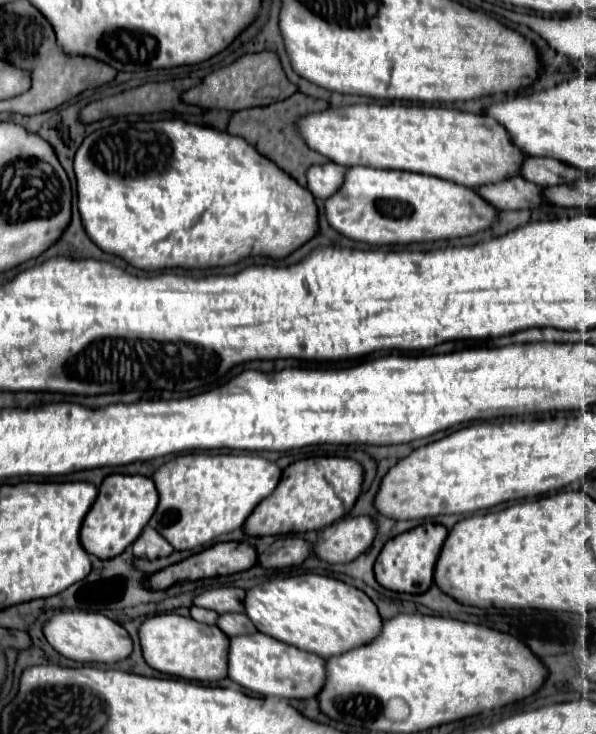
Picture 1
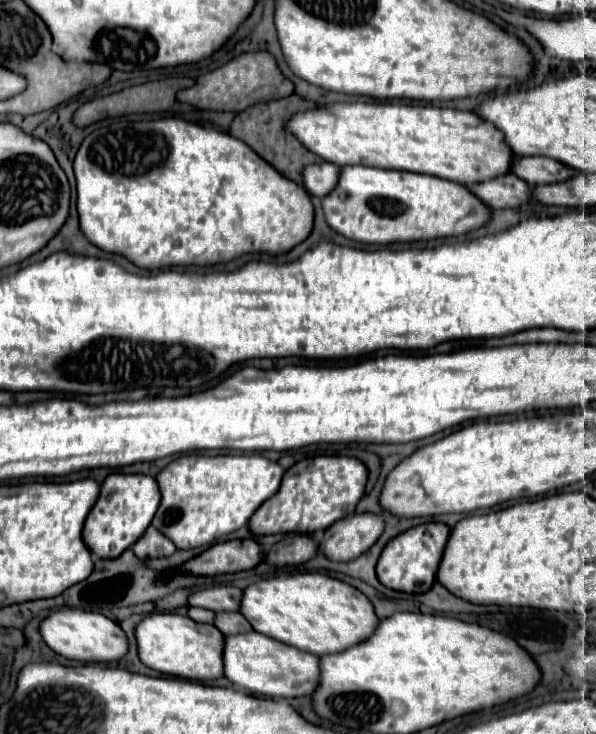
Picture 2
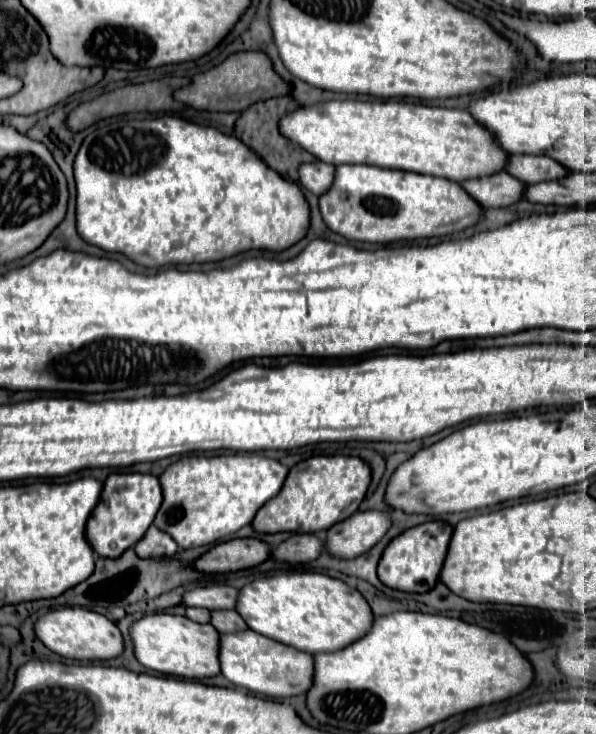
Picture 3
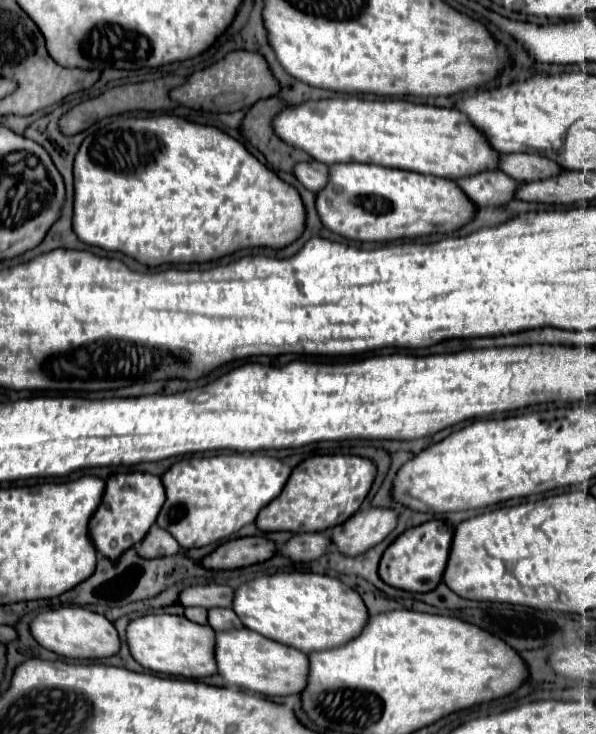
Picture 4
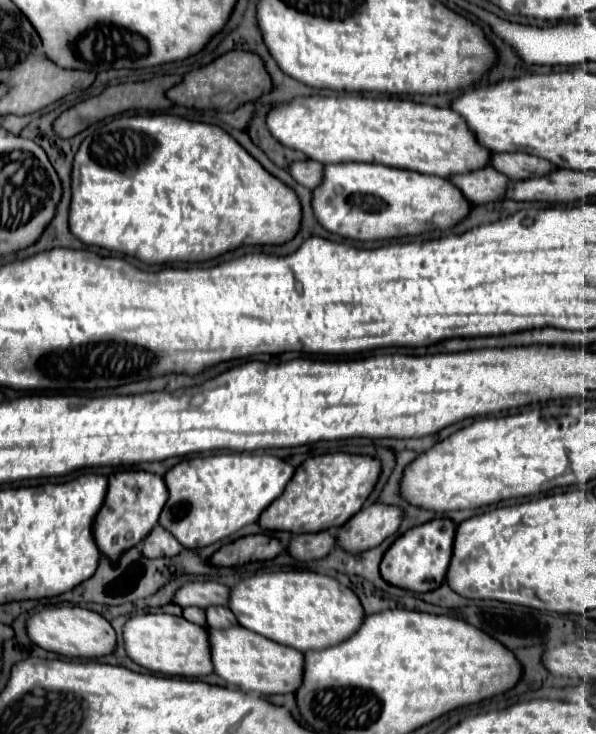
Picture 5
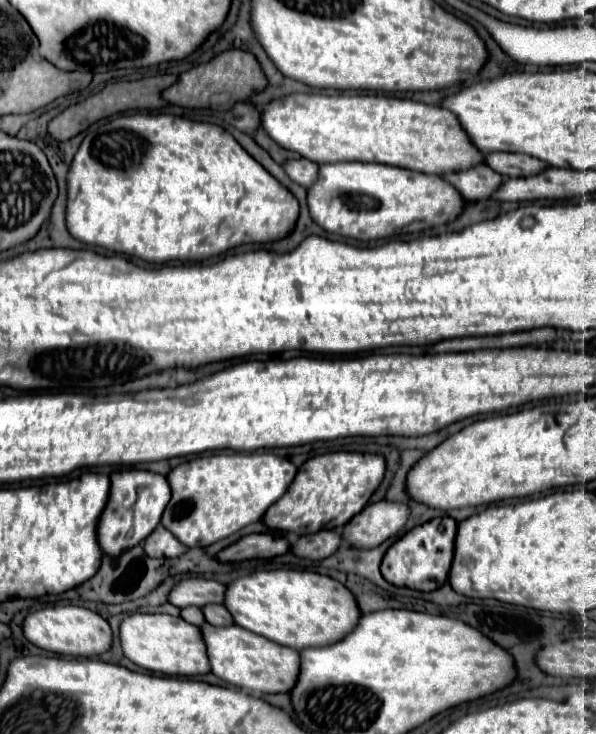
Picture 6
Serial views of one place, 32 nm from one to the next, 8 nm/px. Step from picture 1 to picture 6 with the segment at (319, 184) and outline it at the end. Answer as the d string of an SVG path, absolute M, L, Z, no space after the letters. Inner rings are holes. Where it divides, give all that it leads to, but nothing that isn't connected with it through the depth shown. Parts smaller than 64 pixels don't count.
M302 158L302 160L290 160L290 162L286 162L284 170L286 170L286 174L294 182L298 182L304 188L308 188L308 184L312 184L312 180L316 180L316 172L320 170L320 164Z

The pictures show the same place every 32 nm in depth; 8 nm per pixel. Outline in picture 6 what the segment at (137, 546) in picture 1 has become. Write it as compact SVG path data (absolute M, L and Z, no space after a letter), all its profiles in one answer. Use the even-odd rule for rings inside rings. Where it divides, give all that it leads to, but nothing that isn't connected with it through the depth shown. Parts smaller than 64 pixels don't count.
M156 526L144 542L144 552L152 558L178 558L186 550L188 548L182 542L178 542L178 538L164 526Z

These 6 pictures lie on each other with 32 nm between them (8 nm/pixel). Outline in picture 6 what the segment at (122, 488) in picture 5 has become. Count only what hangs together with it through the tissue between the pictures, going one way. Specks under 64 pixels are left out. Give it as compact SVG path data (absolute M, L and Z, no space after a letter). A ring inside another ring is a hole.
M146 470L114 472L110 474L110 484L112 492L98 524L98 544L104 554L116 558L126 548L140 544L160 524L162 512L170 500L170 486L164 476Z

